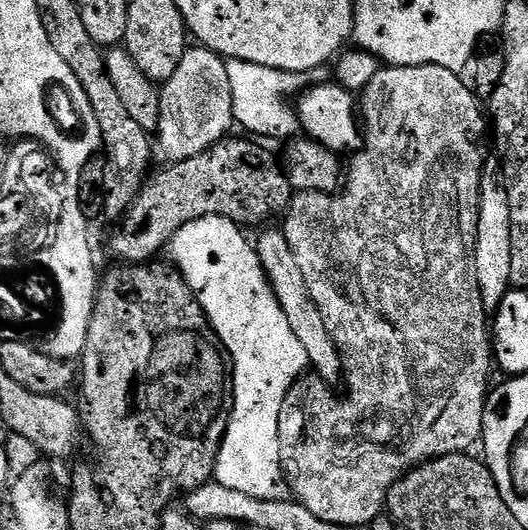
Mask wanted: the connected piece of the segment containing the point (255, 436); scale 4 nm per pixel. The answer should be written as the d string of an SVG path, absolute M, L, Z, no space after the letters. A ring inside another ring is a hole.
M225 217L195 219L174 235L167 246L167 253L173 256L172 264L196 295L205 318L216 331L231 362L233 409L229 412L229 426L217 456L213 476L223 487L231 487L231 491L243 491L243 495L251 495L251 499L283 501L290 496L291 490L279 455L279 411L287 391L310 368L310 363L307 351L303 351L303 343L299 343L295 331L291 331L287 315L283 315L269 280L265 278L254 242L248 241L241 234L241 229L238 222L229 221Z

